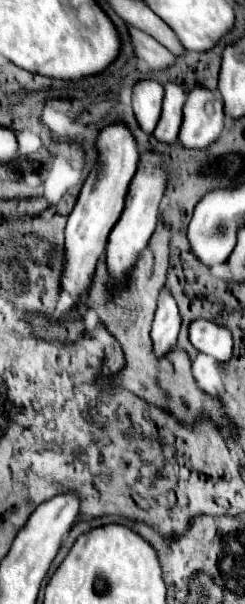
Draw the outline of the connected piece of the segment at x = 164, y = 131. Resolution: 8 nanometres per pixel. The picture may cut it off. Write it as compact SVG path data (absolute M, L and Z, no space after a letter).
M168 82L164 88L166 88L166 96L164 96L164 104L162 104L162 116L154 130L154 136L160 142L172 144L180 132L182 106L186 102L186 92L180 84L174 84L174 82Z

